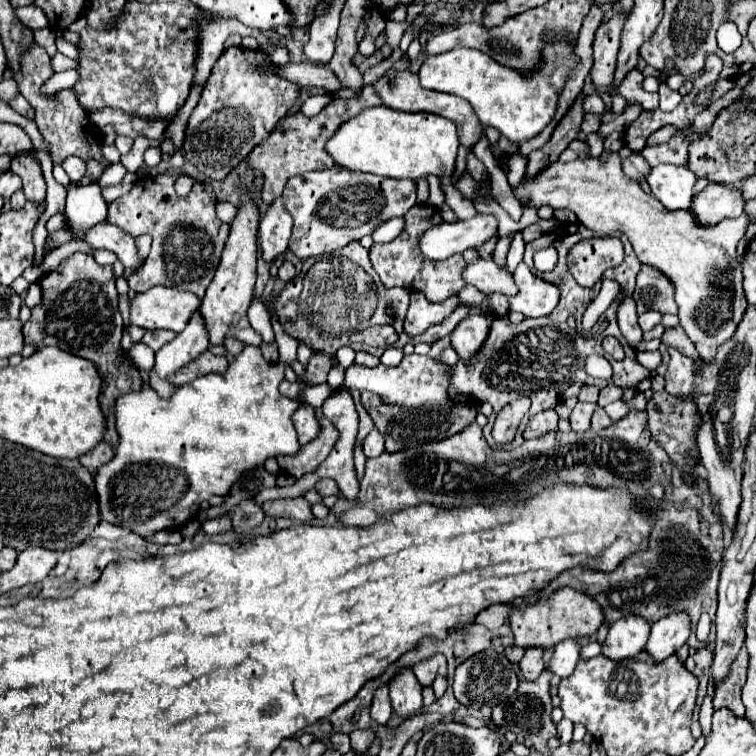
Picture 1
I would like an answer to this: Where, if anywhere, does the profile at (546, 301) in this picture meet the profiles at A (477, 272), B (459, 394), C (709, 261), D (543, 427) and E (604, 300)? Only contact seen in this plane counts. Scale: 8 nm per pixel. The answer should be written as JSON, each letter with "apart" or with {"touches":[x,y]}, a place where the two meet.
{"A":{"touches":[506,294]},"B":{"touches":[559,297]},"C":"apart","D":"apart","E":"apart"}

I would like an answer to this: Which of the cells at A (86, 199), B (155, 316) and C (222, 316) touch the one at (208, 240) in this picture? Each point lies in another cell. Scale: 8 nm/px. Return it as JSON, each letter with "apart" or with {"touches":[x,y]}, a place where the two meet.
{"A":{"touches":[106,211]},"B":{"touches":[172,287]},"C":{"touches":[218,262]}}

